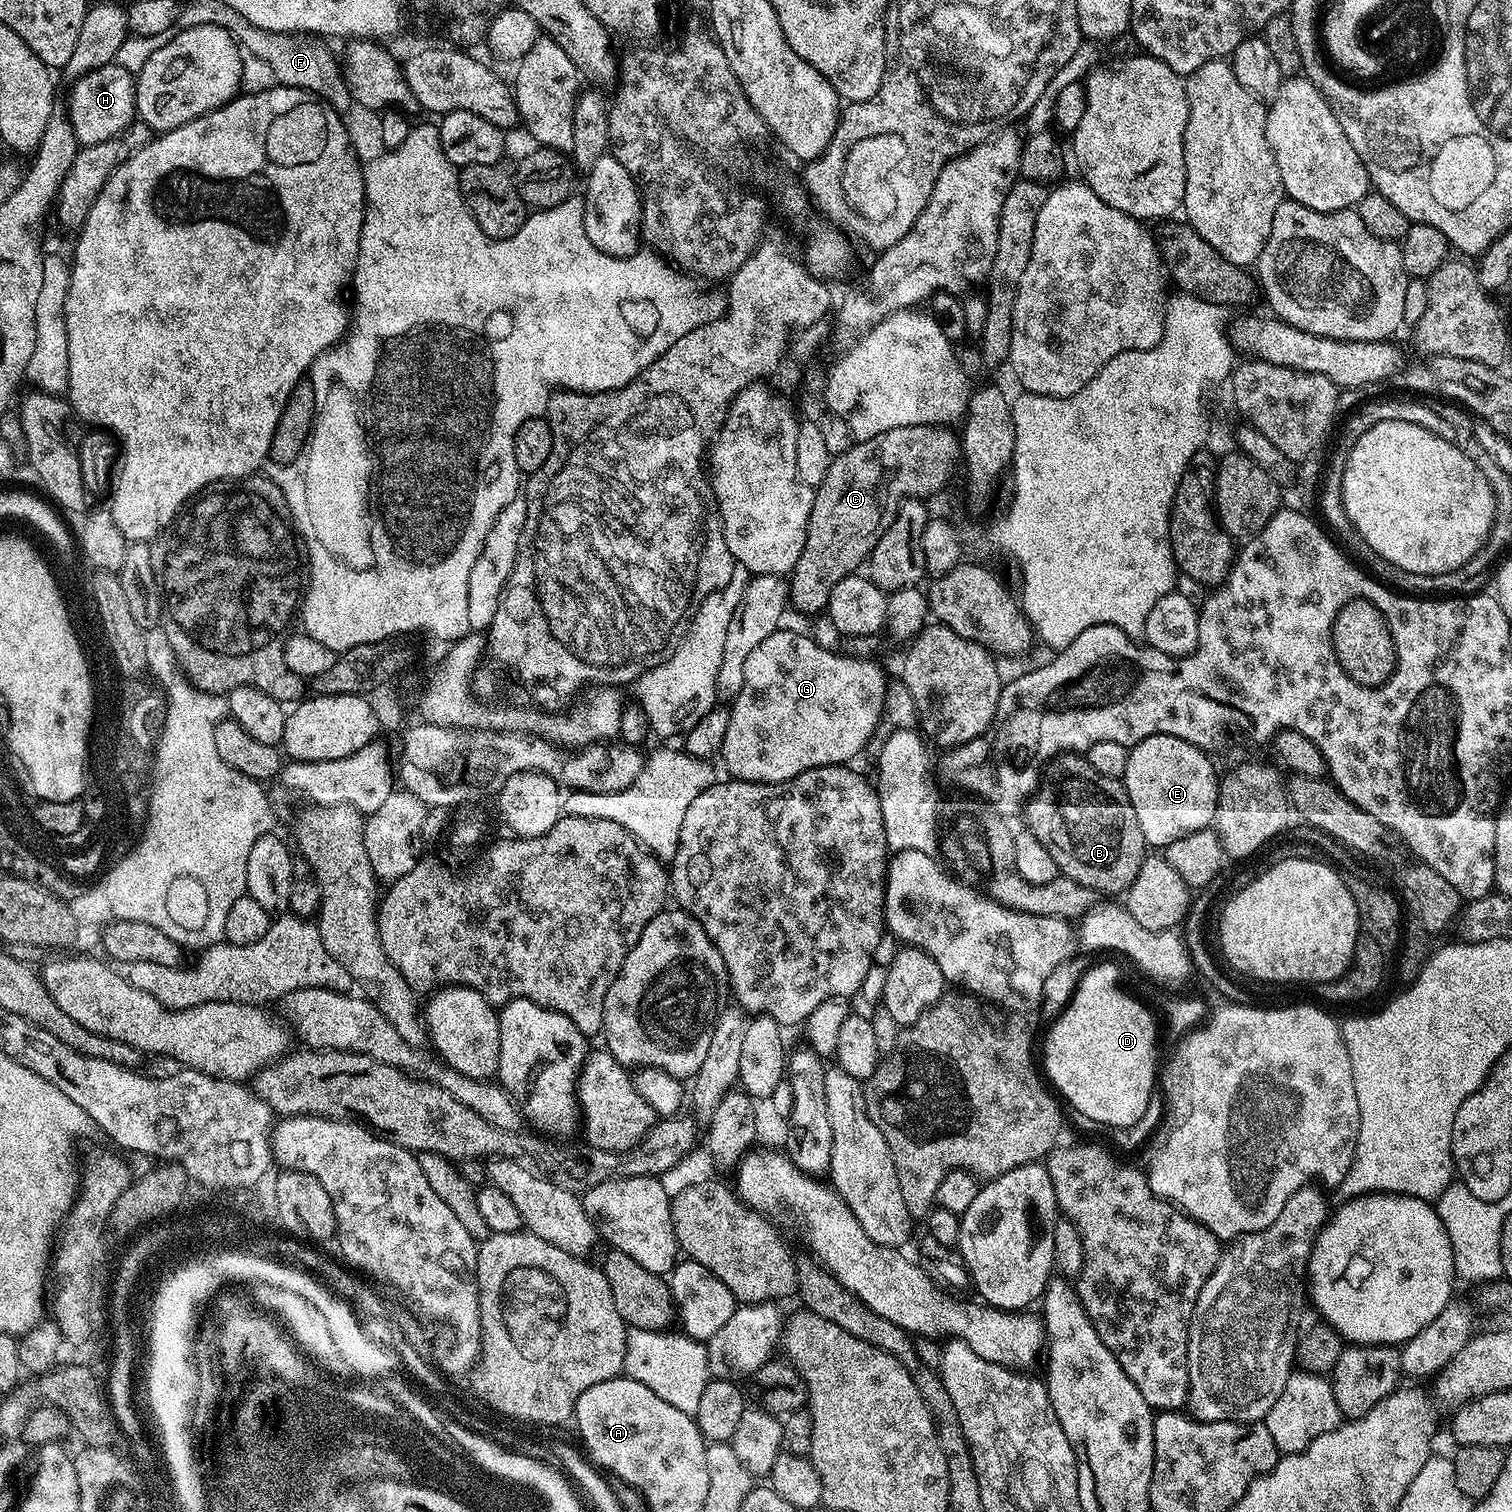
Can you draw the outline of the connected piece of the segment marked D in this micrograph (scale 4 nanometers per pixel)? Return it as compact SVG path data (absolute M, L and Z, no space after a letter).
M1096 964L1084 977L1080 980L1080 985L1076 988L1076 993L1072 996L1072 1001L1064 1008L1064 1013L1057 1018L1052 1024L1052 1029L1048 1032L1048 1041L1044 1044L1044 1064L1042 1060L1042 1068L1046 1073L1047 1079L1052 1079L1051 1087L1066 1101L1076 1112L1081 1112L1088 1120L1093 1120L1096 1124L1105 1124L1111 1130L1127 1129L1134 1127L1135 1124L1142 1118L1150 1109L1153 1103L1152 1091L1157 1091L1158 1088L1158 1064L1156 1068L1156 1024L1152 1021L1152 1016L1148 1013L1148 1008L1140 1000L1135 1000L1126 989L1120 985L1120 972L1112 964Z

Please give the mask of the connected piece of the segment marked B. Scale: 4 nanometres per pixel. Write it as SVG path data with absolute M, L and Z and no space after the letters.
M1061 754L1047 765L1046 771L1042 776L1042 783L1023 809L1023 816L1025 822L1028 823L1025 824L1027 831L1039 836L1040 841L1047 846L1049 854L1058 857L1059 871L1067 879L1078 882L1082 886L1094 890L1097 894L1104 894L1104 892L1120 892L1120 894L1124 894L1127 893L1129 886L1134 882L1134 878L1138 876L1138 870L1142 866L1146 855L1146 845L1144 843L1144 835L1142 834L1142 826L1138 826L1138 814L1134 814L1134 806L1130 802L1128 792L1124 788L1124 781L1120 778L1116 779L1100 774L1083 755Z

